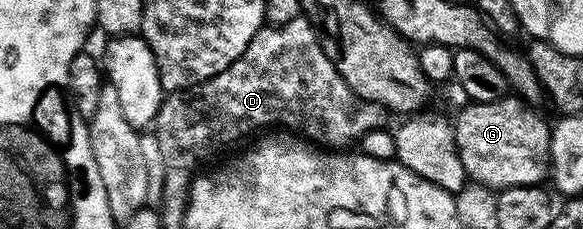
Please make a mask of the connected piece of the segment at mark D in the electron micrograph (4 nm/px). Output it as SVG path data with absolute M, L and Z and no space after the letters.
M302 16L291 20L282 26L264 25L261 31L251 40L251 44L247 44L247 48L243 52L243 56L239 56L239 60L235 60L227 68L223 68L223 72L219 72L215 76L211 76L206 82L200 82L194 86L188 86L186 90L174 90L162 101L159 112L155 119L155 135L161 145L161 153L167 156L168 161L173 161L173 166L177 170L189 170L196 164L200 158L209 158L216 150L221 150L224 146L229 146L232 142L237 142L240 138L245 138L248 134L253 134L256 130L261 130L264 126L277 126L273 128L284 128L289 132L296 132L298 135L304 136L310 143L320 144L325 148L341 148L344 142L356 143L360 140L368 130L379 130L386 125L385 117L387 111L384 106L369 102L365 98L361 98L355 92L351 92L351 88L343 80L343 76L339 76L339 72L335 68L335 64L325 54L325 50L321 47L321 42L317 38L317 31L314 30L312 22L308 17Z

